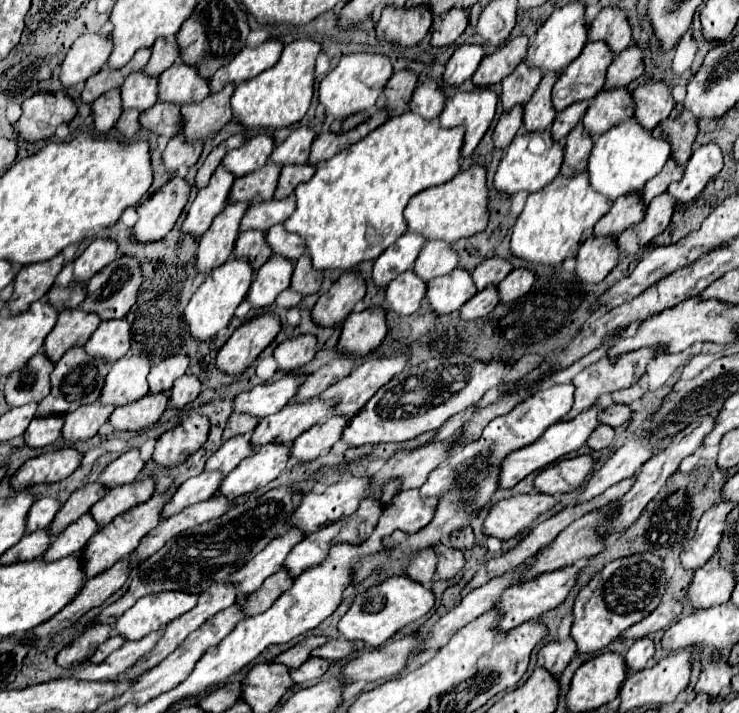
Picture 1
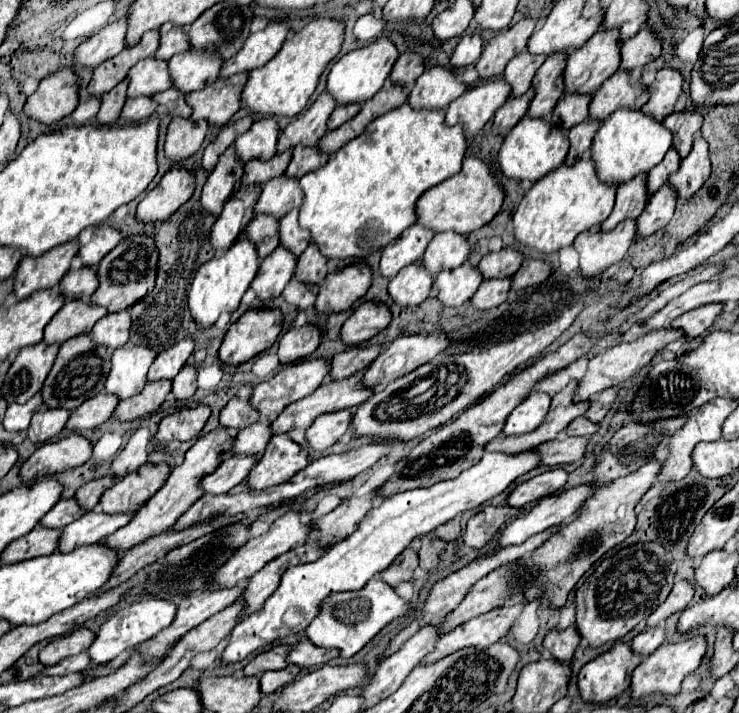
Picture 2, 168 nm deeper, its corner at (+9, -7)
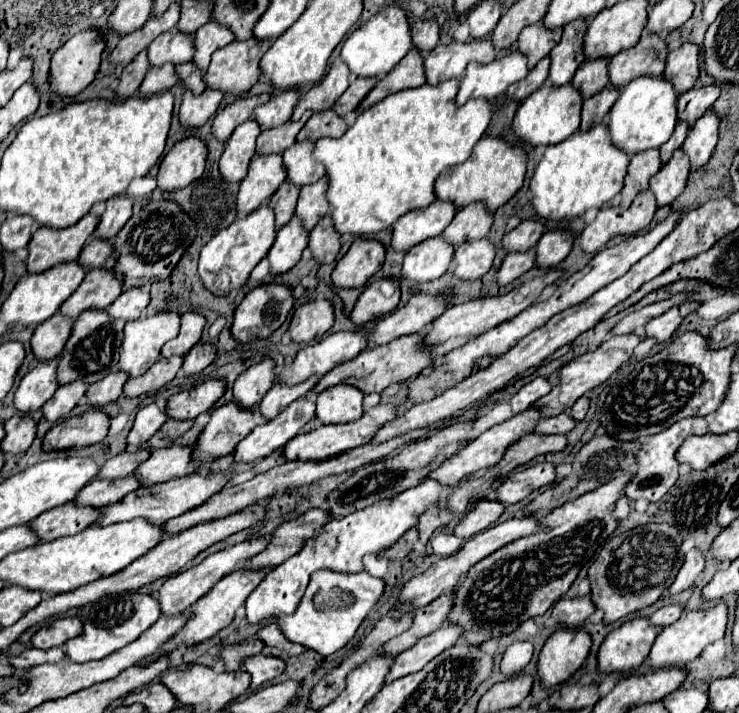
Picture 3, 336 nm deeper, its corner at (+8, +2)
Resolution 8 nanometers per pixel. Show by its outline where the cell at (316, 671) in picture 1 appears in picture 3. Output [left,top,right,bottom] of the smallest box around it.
[242,655,284,691]

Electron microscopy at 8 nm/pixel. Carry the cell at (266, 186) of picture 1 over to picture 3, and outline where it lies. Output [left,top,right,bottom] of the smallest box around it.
[256,111,312,155]

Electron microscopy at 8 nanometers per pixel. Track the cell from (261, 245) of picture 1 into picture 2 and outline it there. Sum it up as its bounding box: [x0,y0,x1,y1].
[245,216,279,260]

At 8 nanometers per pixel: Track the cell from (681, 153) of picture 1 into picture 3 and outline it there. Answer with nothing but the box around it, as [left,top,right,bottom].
[678,85,720,125]

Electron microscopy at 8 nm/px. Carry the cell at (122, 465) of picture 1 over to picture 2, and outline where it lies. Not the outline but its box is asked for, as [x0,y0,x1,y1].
[111,428,151,480]

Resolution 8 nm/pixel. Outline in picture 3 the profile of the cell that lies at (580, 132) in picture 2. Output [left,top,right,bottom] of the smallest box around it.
[580,85,620,131]

